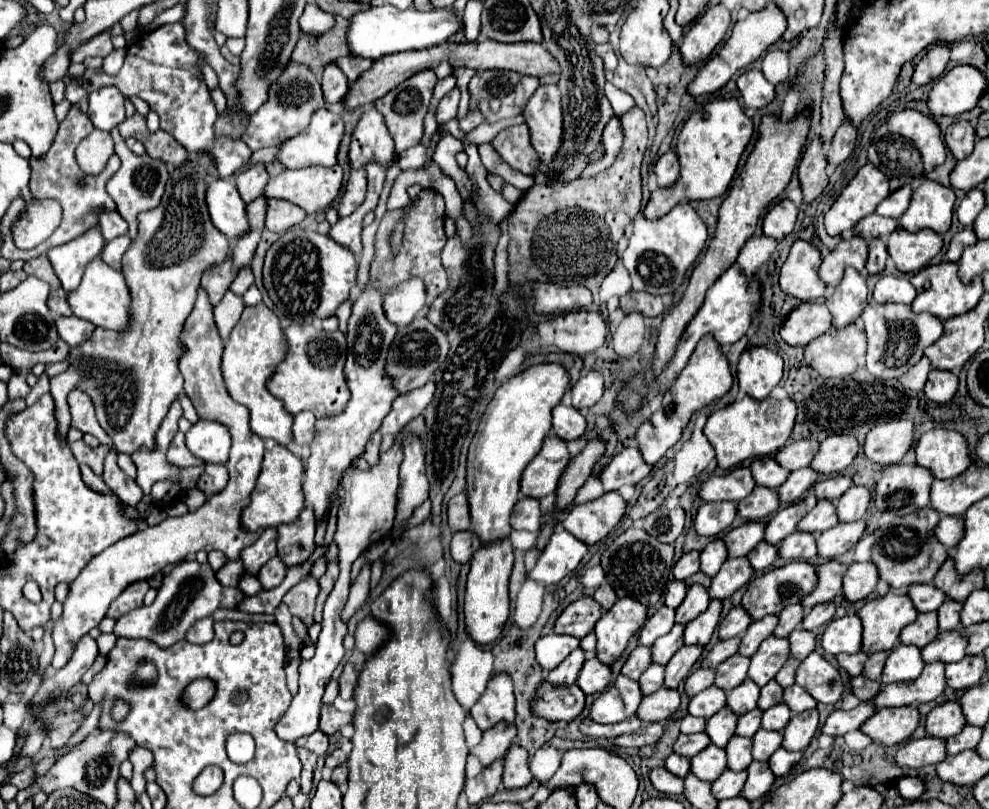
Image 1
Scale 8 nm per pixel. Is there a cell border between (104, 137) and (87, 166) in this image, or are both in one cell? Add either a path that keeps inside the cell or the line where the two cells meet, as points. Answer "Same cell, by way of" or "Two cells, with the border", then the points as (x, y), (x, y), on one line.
Same cell, by way of (94, 150)

